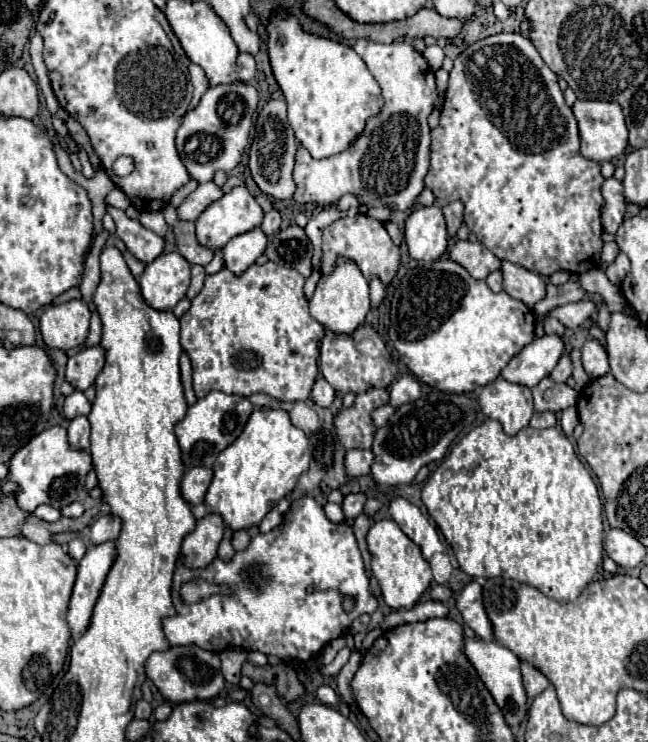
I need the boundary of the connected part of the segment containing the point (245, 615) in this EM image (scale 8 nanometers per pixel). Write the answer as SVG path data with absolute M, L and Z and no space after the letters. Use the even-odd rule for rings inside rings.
M302 497L292 503L290 507L290 517L286 521L270 531L270 533L258 533L248 549L234 553L232 561L222 561L214 559L206 569L186 569L180 561L176 565L174 573L174 585L172 585L172 599L176 607L176 617L170 617L164 621L164 633L170 645L174 647L186 647L186 645L196 645L206 651L220 653L230 647L238 647L244 651L262 651L266 655L278 655L282 661L288 663L304 663L310 657L316 657L322 653L322 649L348 633L350 623L362 615L368 613L372 615L376 609L376 597L370 593L368 587L368 577L364 573L364 563L362 555L356 543L356 537L352 533L352 527L346 525L344 521L334 525L326 519L324 509L320 503L316 503L312 497ZM204 579L212 585L230 585L234 587L232 597L222 597L222 595L210 595L204 601L198 603L184 603L180 597L180 589L184 583ZM342 597L352 597L354 599L354 609L344 611L342 607Z

